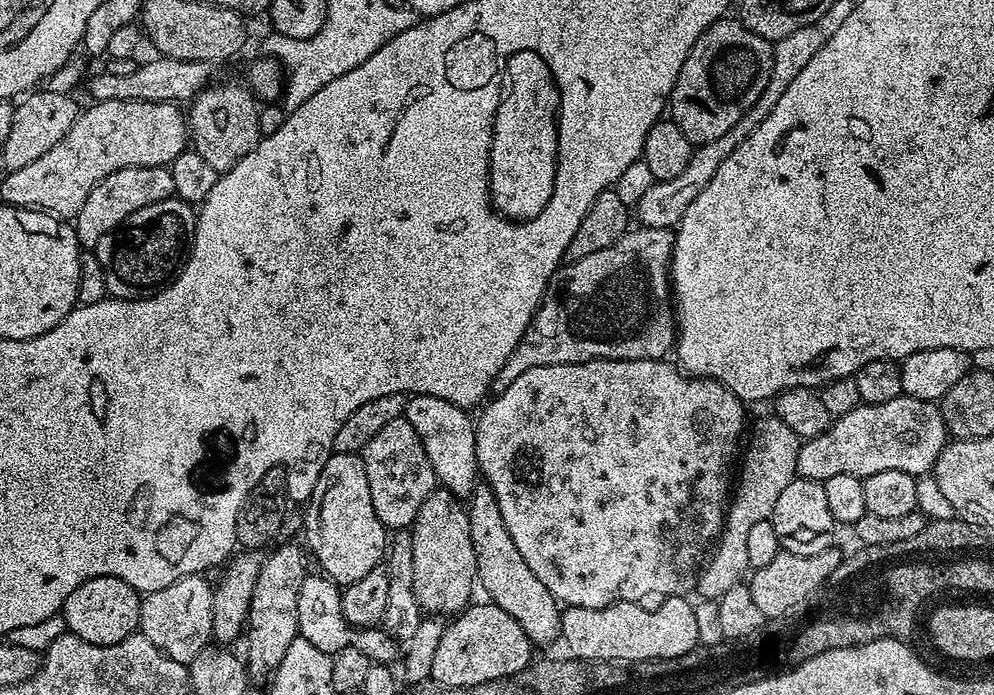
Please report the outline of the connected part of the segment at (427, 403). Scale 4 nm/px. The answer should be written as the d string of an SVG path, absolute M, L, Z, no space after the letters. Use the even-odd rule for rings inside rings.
M412 396L405 403L403 419L416 428L418 438L430 458L430 466L434 466L437 481L455 496L471 497L478 483L476 426L473 417L465 409L446 402L446 398Z

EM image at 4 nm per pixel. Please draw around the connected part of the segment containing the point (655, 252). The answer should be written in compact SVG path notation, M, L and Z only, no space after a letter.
M636 226L625 232L622 238L618 238L618 242L614 242L614 246L606 246L606 250L598 250L594 254L586 254L586 258L578 258L557 268L556 273L552 275L552 280L549 282L548 288L544 292L540 308L536 311L536 317L532 319L532 326L526 330L526 334L518 342L514 354L510 354L506 366L502 366L502 370L496 375L495 391L501 392L502 390L506 390L506 386L510 386L510 382L514 382L514 378L518 378L518 374L526 374L526 370L530 370L534 366L546 366L547 364L581 364L587 360L665 359L665 357L673 351L678 335L676 317L673 309L670 307L670 273L672 270L673 243L674 236L669 229Z

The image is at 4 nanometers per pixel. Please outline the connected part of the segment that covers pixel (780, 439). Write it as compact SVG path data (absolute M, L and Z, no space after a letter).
M769 414L765 420L757 422L756 429L752 432L752 441L749 444L747 441L738 464L734 499L727 505L724 530L718 537L718 547L703 565L696 581L694 592L697 597L719 601L720 596L726 594L726 590L730 590L745 579L749 571L746 558L746 534L757 522L771 520L774 505L778 502L782 490L786 490L786 486L790 486L790 482L797 479L796 467L801 443L800 436L775 414Z

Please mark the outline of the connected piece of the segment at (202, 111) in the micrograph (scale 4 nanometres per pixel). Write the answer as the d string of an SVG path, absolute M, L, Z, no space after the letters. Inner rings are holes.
M240 84L205 87L191 101L187 113L191 147L202 154L210 166L214 166L217 174L226 173L238 162L242 162L242 158L246 158L246 154L250 154L250 150L254 150L254 146L262 139L257 97L251 88Z

